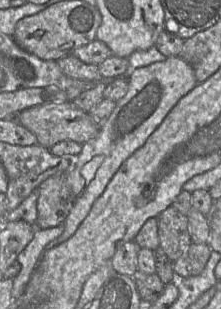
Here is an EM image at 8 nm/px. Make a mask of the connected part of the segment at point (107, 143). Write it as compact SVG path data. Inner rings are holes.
M168 57L165 61L155 62L135 69L129 80L129 89L121 98L108 120L100 127L98 135L82 144L81 152L73 159L73 165L66 172L69 194L72 196L72 207L64 221L63 233L45 246L45 251L69 239L89 214L95 200L104 192L107 184L123 164L138 148L140 148L162 123L177 102L198 84L193 68L181 57Z

